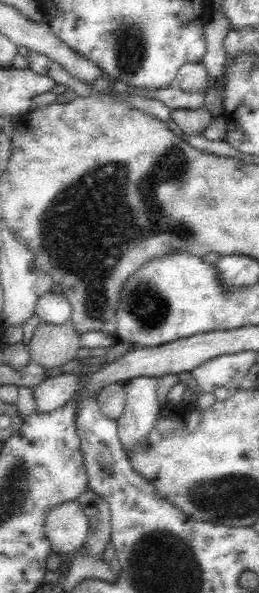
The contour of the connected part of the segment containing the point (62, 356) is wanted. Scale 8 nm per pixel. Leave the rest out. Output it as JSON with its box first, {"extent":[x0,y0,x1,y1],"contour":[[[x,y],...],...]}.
{"extent":[29,321,80,369],"contour":[[[72,321],[62,325],[40,322],[29,343],[30,362],[48,369],[64,365],[76,358],[80,336]]]}

